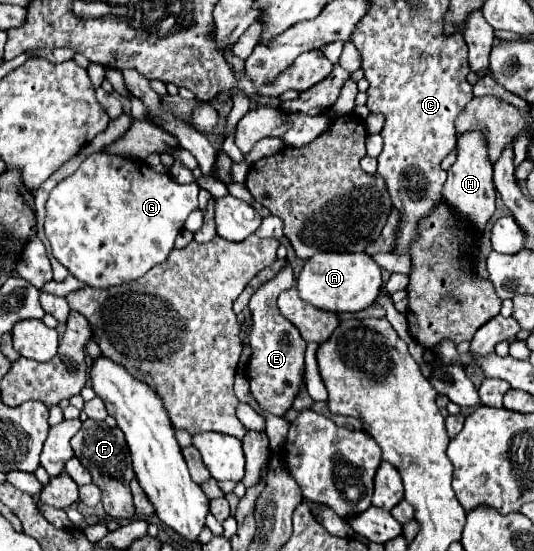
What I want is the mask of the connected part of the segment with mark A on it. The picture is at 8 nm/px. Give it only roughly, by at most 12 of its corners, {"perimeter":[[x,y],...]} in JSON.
{"perimeter":[[315,253],[297,277],[303,301],[331,313],[375,303],[367,253]]}

